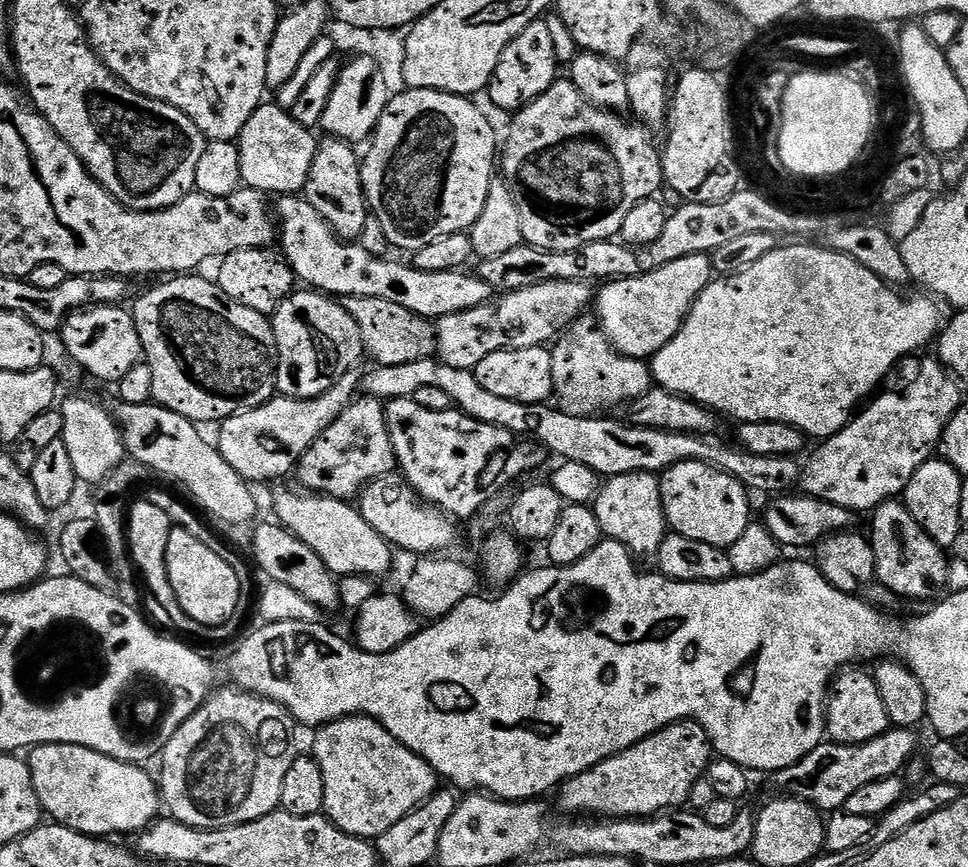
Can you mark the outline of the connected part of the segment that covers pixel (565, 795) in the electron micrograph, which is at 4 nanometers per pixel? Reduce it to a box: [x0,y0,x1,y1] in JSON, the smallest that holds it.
[558,720,714,820]

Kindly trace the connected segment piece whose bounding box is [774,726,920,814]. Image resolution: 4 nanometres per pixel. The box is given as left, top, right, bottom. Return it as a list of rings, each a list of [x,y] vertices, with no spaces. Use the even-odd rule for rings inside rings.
[[[889,727],[887,732],[870,738],[865,744],[837,744],[825,742],[810,750],[794,766],[775,773],[777,793],[788,798],[804,800],[819,808],[821,813],[831,814],[841,811],[844,803],[866,782],[882,782],[882,778],[900,776],[917,755],[920,740],[916,728]]]

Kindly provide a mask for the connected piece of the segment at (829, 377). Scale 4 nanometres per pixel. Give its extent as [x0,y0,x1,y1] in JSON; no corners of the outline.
[650,242,942,442]

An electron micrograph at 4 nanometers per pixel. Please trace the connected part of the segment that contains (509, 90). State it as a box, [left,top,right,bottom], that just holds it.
[486,19,558,114]

